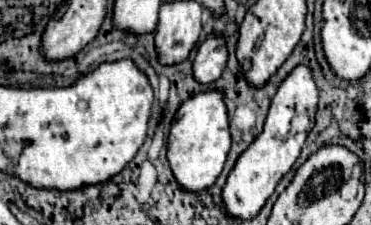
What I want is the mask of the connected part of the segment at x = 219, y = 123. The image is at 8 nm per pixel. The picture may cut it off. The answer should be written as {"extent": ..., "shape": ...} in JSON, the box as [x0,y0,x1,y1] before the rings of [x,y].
{"extent":[168,89,230,191],"shape":[[[220,89],[204,91],[184,101],[172,121],[168,137],[168,163],[180,187],[186,191],[200,191],[210,187],[224,169],[230,145],[228,109]]]}

